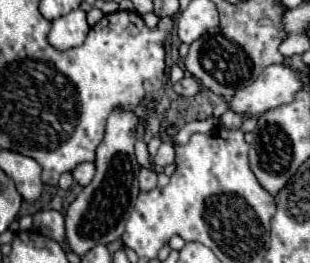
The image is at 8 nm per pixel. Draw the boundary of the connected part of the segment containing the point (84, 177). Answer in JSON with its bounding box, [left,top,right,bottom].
[71,161,95,185]

